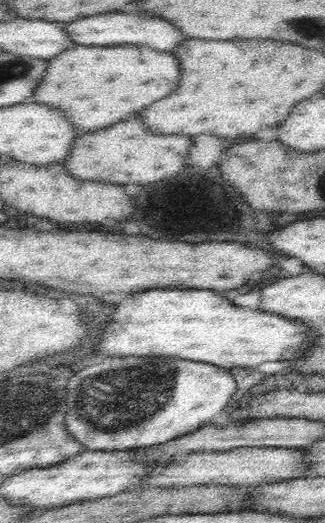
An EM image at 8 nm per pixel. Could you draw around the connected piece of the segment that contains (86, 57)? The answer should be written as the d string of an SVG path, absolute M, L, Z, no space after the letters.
M76 45L68 51L62 51L48 60L48 69L42 81L36 85L31 101L46 104L52 108L66 111L72 117L72 125L82 133L106 129L108 125L116 125L120 121L130 119L134 113L168 97L180 85L182 69L180 61L172 53L156 53L148 47L126 46L83 46Z

